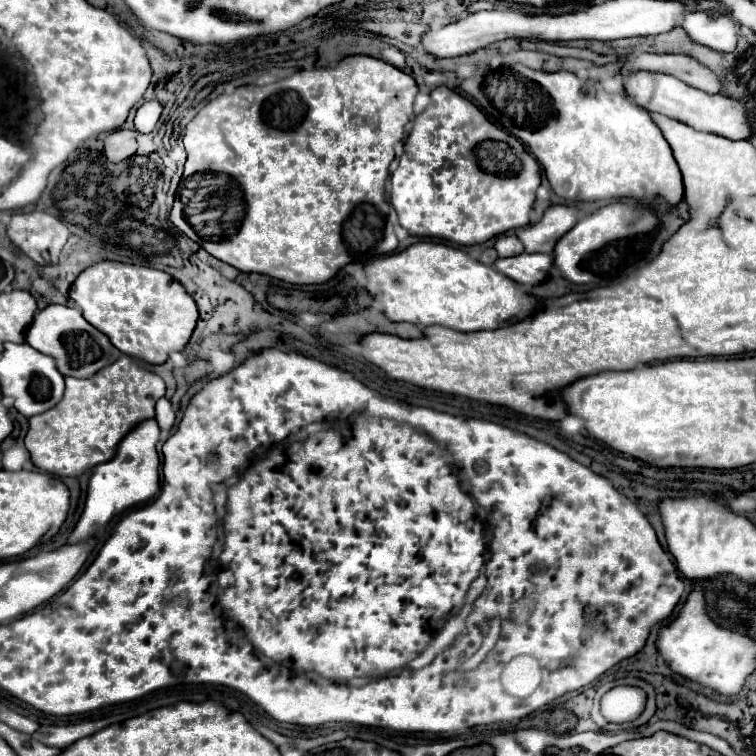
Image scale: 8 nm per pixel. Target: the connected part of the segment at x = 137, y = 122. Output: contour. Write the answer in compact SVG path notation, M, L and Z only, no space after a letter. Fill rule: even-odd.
M144 102L138 112L136 112L136 118L134 118L134 126L136 126L136 132L140 134L150 134L158 122L162 114L162 106L158 102Z

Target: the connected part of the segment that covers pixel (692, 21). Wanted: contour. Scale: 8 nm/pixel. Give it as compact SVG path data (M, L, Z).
M692 12L684 16L682 28L688 38L714 52L734 52L738 42L738 26L728 16L712 16L706 12Z

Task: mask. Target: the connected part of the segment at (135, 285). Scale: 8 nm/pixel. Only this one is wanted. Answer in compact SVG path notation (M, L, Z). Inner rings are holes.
M98 262L74 280L70 288L70 298L82 308L84 318L104 332L110 342L124 354L144 360L148 364L164 364L170 352L180 352L184 350L186 342L192 336L192 330L198 320L198 310L194 300L186 294L180 282L176 282L170 274L146 268L146 266L136 266L136 264L122 264L122 262Z

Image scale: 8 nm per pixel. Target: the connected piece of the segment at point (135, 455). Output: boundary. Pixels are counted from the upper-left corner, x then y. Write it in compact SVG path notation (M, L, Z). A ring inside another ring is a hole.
M154 418L140 422L136 428L132 428L124 436L124 440L118 446L116 456L110 462L98 464L92 470L84 512L82 512L76 528L72 530L68 542L96 536L98 530L106 522L110 522L114 516L122 514L124 510L128 510L140 502L148 502L156 496L158 482L160 482L160 476L158 476L160 460L158 460L158 452L156 452L158 436L160 436L160 428L158 428L158 422Z

